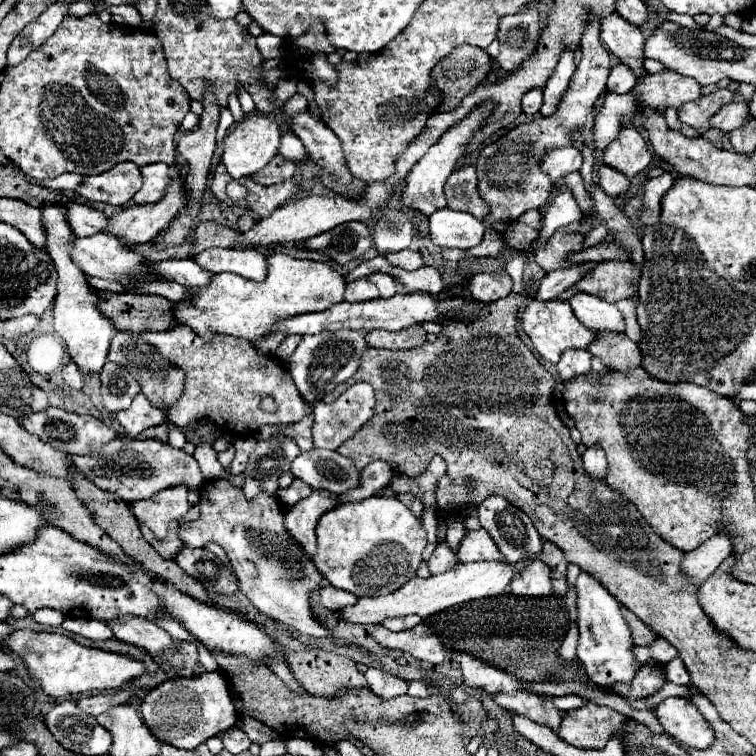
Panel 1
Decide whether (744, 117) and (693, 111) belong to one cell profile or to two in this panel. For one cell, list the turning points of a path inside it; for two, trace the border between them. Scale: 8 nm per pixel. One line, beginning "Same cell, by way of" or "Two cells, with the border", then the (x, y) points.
Two cells, with the border (711, 127), (710, 120), (712, 116), (717, 114), (722, 106), (725, 106), (733, 99), (733, 94), (730, 90)

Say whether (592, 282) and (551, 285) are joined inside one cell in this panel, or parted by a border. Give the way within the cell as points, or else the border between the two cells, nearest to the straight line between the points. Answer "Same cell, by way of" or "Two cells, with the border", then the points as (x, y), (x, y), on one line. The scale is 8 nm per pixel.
Two cells, with the border (556, 299), (560, 292), (571, 288), (584, 277), (585, 273), (593, 270), (597, 263)

